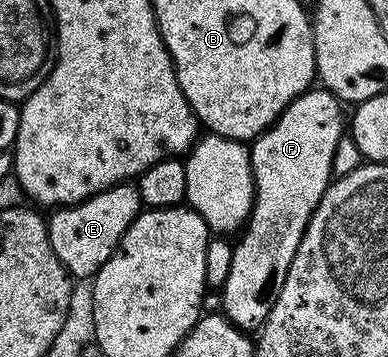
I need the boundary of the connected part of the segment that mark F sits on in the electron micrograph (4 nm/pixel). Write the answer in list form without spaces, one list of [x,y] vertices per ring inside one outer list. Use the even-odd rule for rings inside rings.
[[[311,88],[297,96],[281,112],[276,123],[256,137],[250,147],[254,185],[253,211],[249,213],[248,221],[240,233],[241,241],[232,245],[231,270],[225,279],[225,287],[219,292],[221,304],[225,307],[224,319],[235,328],[257,330],[268,318],[271,306],[287,278],[287,270],[295,258],[295,250],[299,250],[299,242],[307,230],[307,222],[332,181],[331,170],[335,168],[337,144],[344,133],[342,105],[329,89],[318,89]]]

